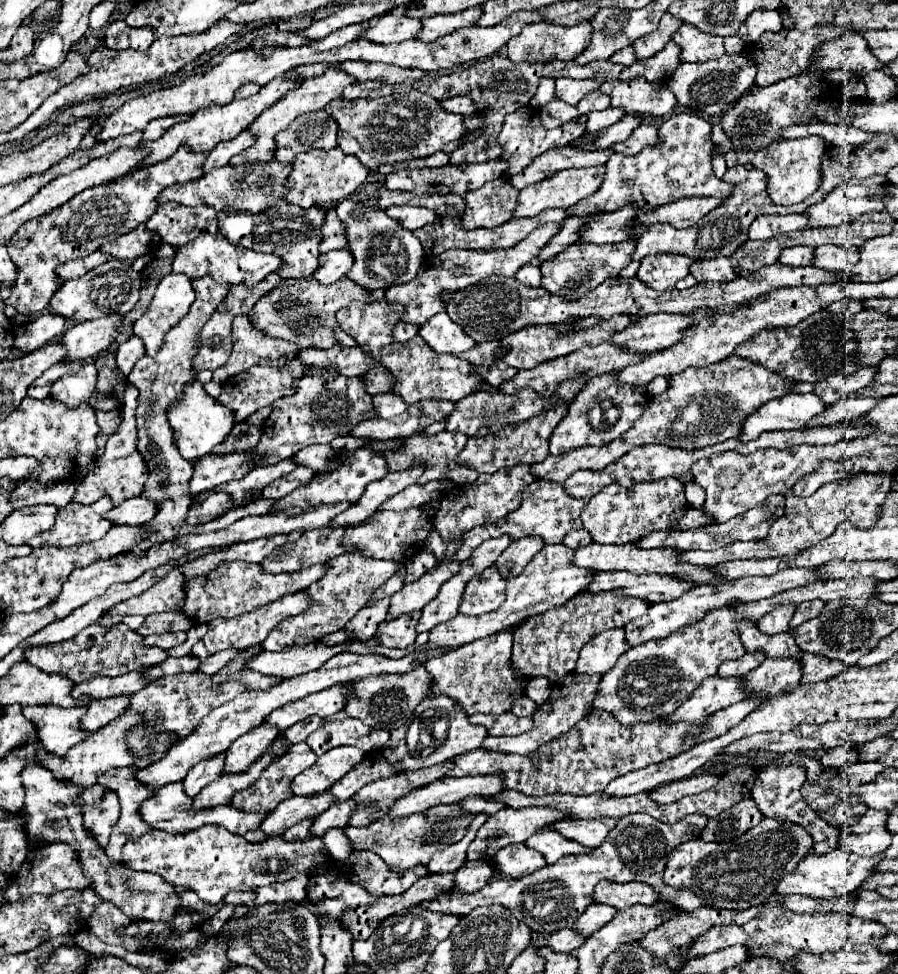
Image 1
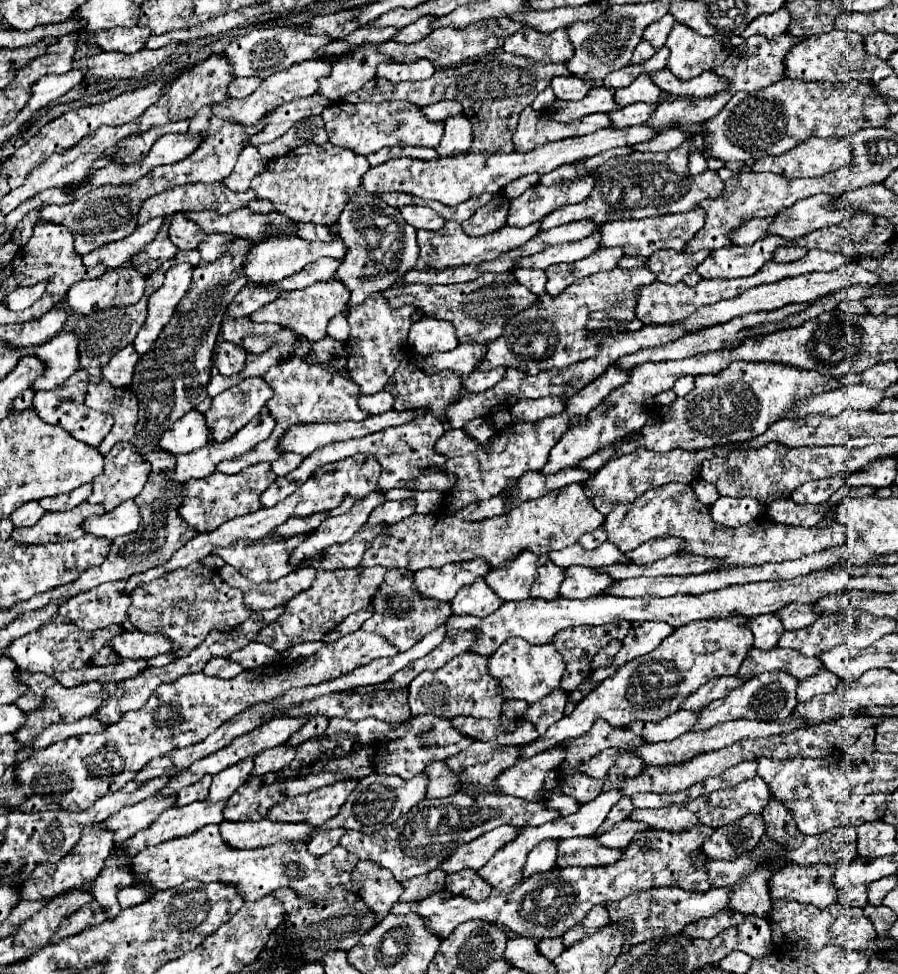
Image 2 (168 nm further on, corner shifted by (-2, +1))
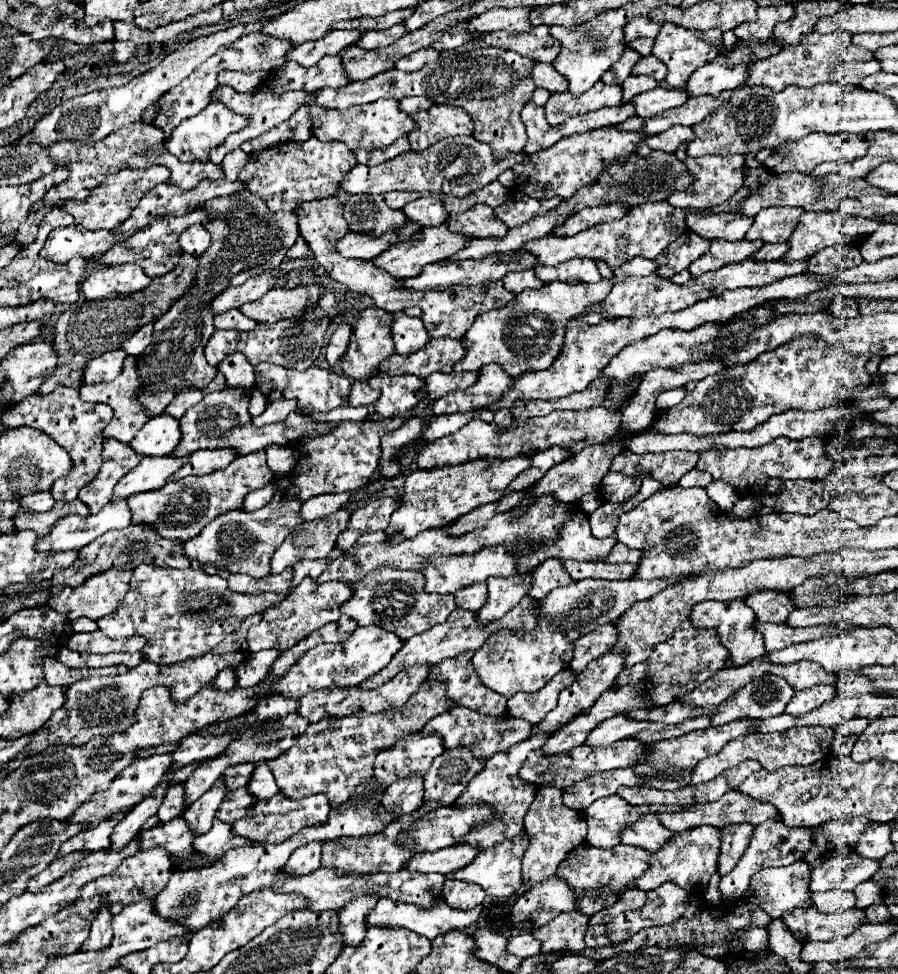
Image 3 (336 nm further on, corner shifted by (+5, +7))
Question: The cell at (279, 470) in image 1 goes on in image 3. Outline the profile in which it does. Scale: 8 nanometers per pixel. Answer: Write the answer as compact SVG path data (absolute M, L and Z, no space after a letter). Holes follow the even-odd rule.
M258 450L258 452L250 452L250 456L238 456L224 470L216 470L206 476L186 476L178 482L168 482L154 492L134 494L126 502L132 510L132 524L150 526L162 538L168 538L168 540L186 542L186 540L198 536L198 532L202 532L202 528L216 516L230 512L230 510L240 510L244 496L256 488L264 488L266 484L270 484L272 478L274 478L274 474L270 472L270 468L266 464L264 450ZM182 492L190 494L192 502L184 504Z

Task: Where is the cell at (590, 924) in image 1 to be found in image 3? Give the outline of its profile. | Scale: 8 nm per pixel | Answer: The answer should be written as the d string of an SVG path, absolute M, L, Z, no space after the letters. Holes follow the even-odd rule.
M572 910L558 914L548 924L530 930L530 934L536 940L540 940L542 952L564 952L564 950L580 952L586 948L584 944L586 924L588 924L588 916Z

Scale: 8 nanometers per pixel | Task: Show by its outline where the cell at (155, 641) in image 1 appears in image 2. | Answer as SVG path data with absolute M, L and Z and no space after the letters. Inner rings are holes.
M123 632L113 638L113 650L123 658L153 658L157 654L171 650L171 640L163 634L145 634L145 632Z

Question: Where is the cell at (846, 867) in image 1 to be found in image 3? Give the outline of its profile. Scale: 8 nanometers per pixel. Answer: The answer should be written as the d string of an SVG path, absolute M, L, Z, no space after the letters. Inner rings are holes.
M802 860L786 866L786 868L764 868L762 872L756 872L750 880L750 888L736 904L756 904L760 906L768 916L782 918L786 912L792 912L794 908L808 908L810 906L810 866Z

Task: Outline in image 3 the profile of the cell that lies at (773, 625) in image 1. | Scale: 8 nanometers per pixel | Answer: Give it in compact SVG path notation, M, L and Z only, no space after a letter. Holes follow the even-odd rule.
M734 600L734 602L700 602L694 606L692 614L690 614L690 622L696 630L716 630L720 642L726 646L726 650L730 652L730 658L728 658L728 664L726 668L738 668L738 666L744 666L760 656L766 654L766 648L764 648L764 640L762 640L762 634L760 632L754 632L750 628L750 624L754 624L754 612L742 602L742 600Z

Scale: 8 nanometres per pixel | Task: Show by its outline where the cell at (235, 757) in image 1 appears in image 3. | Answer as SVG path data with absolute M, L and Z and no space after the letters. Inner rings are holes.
M214 784L208 792L204 792L186 812L184 812L184 820L190 826L190 832L194 832L194 836L206 834L212 828L212 820L214 814L222 802L222 798L226 796L226 788L222 788L222 784Z

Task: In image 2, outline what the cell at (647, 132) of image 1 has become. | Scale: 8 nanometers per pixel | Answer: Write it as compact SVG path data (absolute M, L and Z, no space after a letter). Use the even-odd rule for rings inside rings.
M671 128L671 130L663 130L649 142L635 144L633 150L637 150L637 152L669 152L669 150L677 148L683 140L685 140L685 132L679 128Z

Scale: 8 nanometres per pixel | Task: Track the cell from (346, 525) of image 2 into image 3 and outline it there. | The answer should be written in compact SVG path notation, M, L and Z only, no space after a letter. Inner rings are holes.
M340 508L338 512L322 518L298 524L294 532L282 542L274 552L270 562L270 574L280 574L282 570L294 566L300 560L326 558L336 546L338 534L346 528L350 520L350 510Z

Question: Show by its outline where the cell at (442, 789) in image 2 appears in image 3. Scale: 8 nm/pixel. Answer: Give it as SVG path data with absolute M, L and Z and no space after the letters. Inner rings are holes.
M412 776L410 780L396 780L390 784L380 800L380 806L392 812L392 820L398 820L400 816L412 814L416 808L420 808L422 796L422 778Z

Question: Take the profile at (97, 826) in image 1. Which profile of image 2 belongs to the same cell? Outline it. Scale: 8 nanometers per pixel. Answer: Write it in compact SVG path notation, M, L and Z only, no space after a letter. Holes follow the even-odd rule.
M95 822L95 824L87 824L81 832L81 838L79 842L69 850L69 854L65 854L65 858L61 858L57 864L51 864L51 862L45 862L45 864L39 864L31 874L29 878L23 880L21 888L19 888L19 894L23 900L31 900L31 902L37 902L37 900L49 900L49 898L55 898L57 894L63 894L63 892L69 892L69 890L75 890L79 886L85 886L89 882L93 882L97 878L97 874L101 872L101 866L105 862L105 858L109 856L109 850L113 850L115 846L115 840L113 840L113 832L111 830L103 830L103 824L105 822Z

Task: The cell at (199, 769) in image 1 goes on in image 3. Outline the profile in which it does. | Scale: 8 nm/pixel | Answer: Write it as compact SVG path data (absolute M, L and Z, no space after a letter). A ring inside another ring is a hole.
M170 786L166 790L166 796L162 800L162 806L158 808L156 816L160 822L166 822L166 820L172 820L176 818L180 812L184 810L184 796L182 796L182 786Z

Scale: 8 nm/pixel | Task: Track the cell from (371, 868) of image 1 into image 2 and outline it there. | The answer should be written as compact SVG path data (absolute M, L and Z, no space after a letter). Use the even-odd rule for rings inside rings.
M359 860L353 868L351 878L351 882L361 886L359 896L375 914L379 914L379 920L383 920L389 914L391 906L399 900L399 896L405 890L401 882L397 882L393 874L389 874L389 870L381 868L377 862L371 860Z

